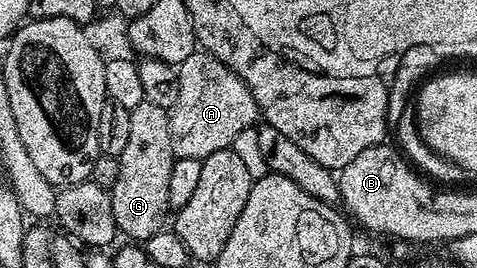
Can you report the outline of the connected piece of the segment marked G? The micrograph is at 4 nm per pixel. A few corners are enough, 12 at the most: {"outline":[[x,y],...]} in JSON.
{"outline":[[169,110],[130,111],[109,191],[119,232],[144,241],[172,211]]}

